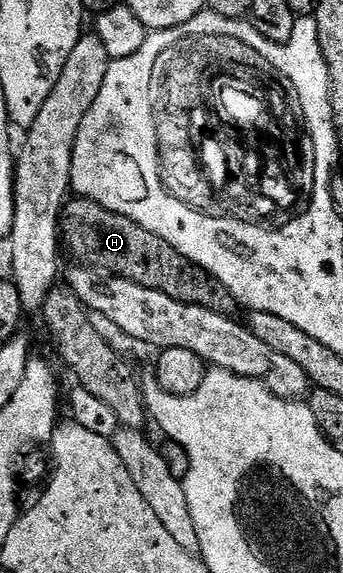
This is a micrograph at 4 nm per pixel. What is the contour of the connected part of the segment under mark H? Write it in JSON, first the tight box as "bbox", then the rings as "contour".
{"bbox":[60,196,237,314],"contour":[[[77,196],[69,200],[60,215],[60,232],[63,244],[78,260],[88,260],[89,266],[108,275],[125,277],[142,287],[162,291],[170,299],[187,305],[206,307],[215,313],[231,314],[237,308],[230,291],[202,267],[195,265],[186,255],[174,251],[166,239],[146,231],[128,217],[118,215],[111,207]]]}

